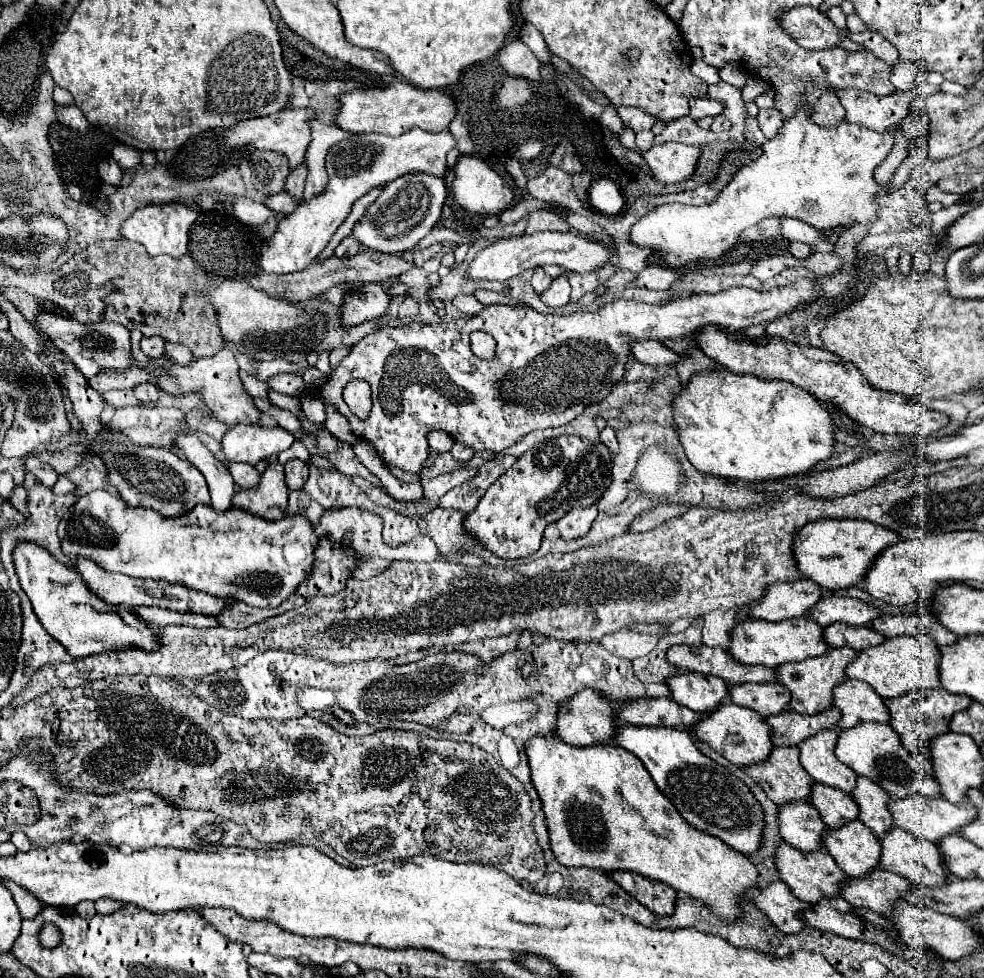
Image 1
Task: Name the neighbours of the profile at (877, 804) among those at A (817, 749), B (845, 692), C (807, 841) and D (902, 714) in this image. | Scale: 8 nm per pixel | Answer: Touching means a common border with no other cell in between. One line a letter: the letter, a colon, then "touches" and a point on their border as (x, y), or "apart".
A: touches (856, 784)
B: apart
C: apart
D: apart

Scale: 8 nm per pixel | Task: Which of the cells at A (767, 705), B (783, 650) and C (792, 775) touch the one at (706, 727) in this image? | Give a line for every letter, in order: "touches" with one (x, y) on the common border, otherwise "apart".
A: touches (747, 707)
B: apart
C: touches (761, 761)

